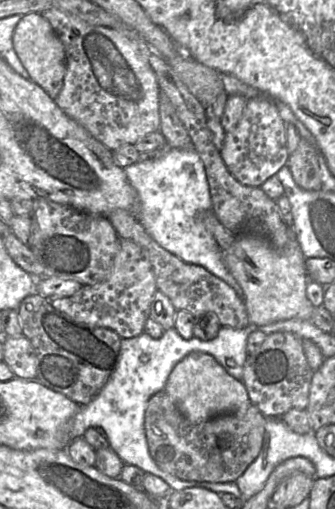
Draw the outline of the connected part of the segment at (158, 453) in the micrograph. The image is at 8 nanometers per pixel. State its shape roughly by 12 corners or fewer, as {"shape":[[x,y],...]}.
{"shape":[[164,389],[145,411],[149,453],[181,480],[236,482],[266,419],[195,424]]}

